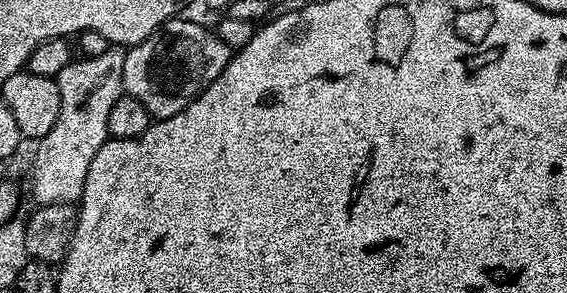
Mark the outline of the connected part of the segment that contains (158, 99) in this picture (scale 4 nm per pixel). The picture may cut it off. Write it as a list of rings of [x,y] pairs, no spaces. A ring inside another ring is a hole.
[[[176,17],[163,24],[159,30],[155,31],[145,41],[136,43],[134,47],[127,51],[125,65],[123,66],[123,90],[128,95],[132,95],[155,119],[168,119],[181,109],[189,106],[196,99],[200,91],[204,91],[210,83],[217,81],[229,65],[232,57],[231,48],[221,41],[214,30],[202,27],[199,23],[194,23],[191,19]]]

